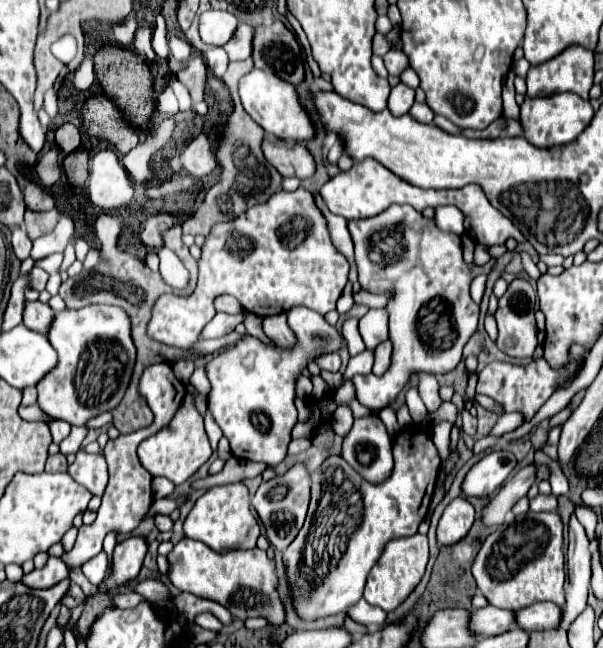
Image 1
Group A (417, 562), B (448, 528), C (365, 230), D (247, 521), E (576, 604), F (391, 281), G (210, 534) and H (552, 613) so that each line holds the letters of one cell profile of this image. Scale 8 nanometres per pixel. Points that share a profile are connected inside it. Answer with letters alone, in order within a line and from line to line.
A
B
C F
D G
E
H

